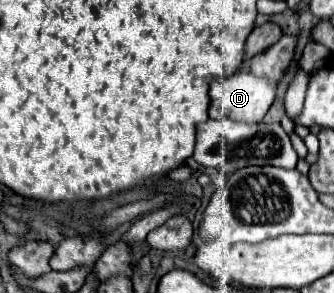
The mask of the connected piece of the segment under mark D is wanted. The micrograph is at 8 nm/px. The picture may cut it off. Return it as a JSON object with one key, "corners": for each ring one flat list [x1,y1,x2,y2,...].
{"corners":[[241,68,229,78,219,78,211,84,211,106,209,106,209,116,217,120,237,120,237,122,261,122,267,110,271,108,277,92,277,84,265,78,253,76,249,70]]}

